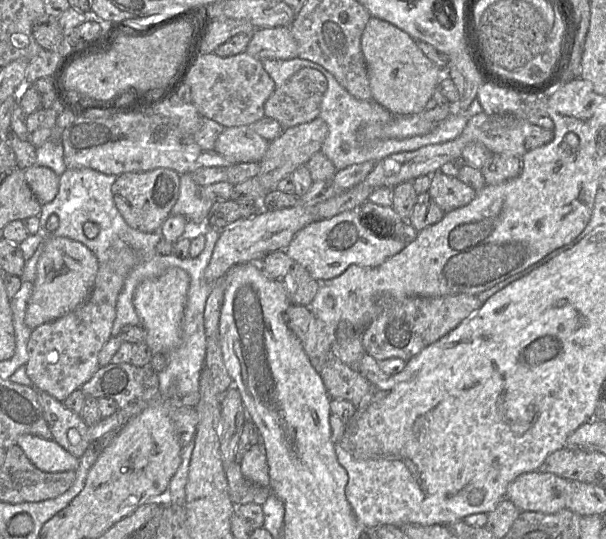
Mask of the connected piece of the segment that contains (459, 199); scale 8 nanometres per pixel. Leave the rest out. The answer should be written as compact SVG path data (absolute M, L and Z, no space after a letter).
M439 171L431 175L428 193L445 213L467 205L476 196L476 191L457 177Z

